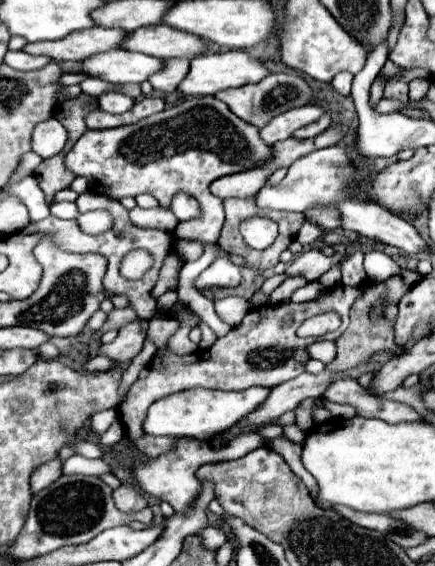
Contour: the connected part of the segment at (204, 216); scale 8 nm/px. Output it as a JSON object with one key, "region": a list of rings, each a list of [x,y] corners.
{"region":[[[197,96],[131,126],[85,132],[67,152],[65,166],[77,176],[91,178],[91,192],[105,194],[113,200],[147,192],[159,200],[159,206],[169,208],[175,192],[183,190],[191,194],[201,206],[195,218],[195,238],[215,244],[225,222],[225,212],[221,200],[209,192],[211,182],[249,170],[269,156],[271,146],[263,144],[255,126],[239,120],[215,96]]]}

